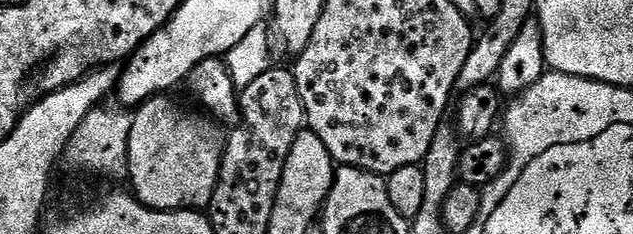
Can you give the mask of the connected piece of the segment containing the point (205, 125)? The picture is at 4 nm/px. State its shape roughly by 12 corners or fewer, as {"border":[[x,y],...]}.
{"border":[[172,97],[132,115],[126,172],[156,211],[207,208],[221,128]]}

